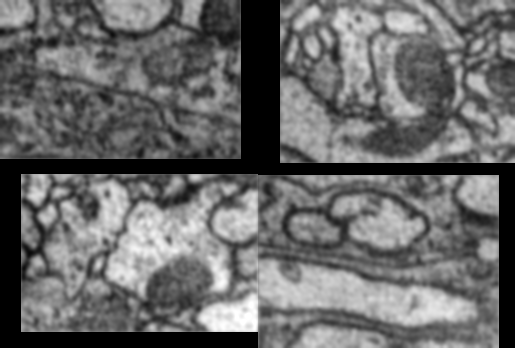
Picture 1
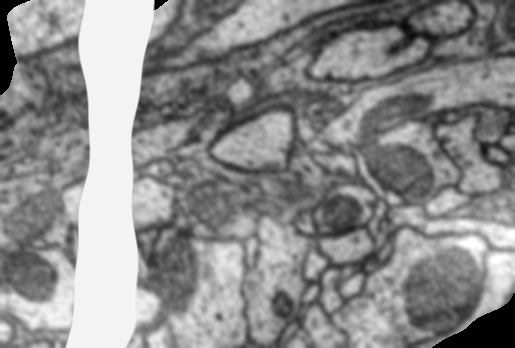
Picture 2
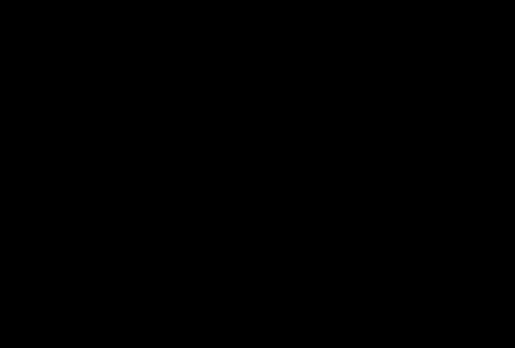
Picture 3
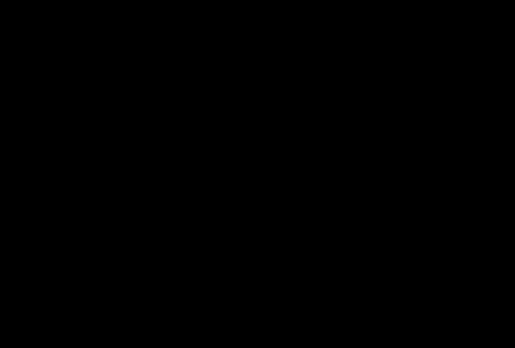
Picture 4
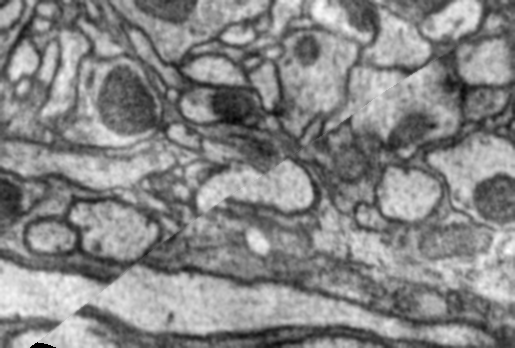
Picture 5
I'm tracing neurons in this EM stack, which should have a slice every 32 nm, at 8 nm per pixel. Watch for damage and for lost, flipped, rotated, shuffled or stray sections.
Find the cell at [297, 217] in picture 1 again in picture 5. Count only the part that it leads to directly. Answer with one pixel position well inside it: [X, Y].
[48, 236]

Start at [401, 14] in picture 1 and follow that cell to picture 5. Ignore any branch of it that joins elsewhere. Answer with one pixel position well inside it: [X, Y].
[103, 44]

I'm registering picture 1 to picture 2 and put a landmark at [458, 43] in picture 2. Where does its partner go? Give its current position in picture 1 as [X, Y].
[306, 201]

